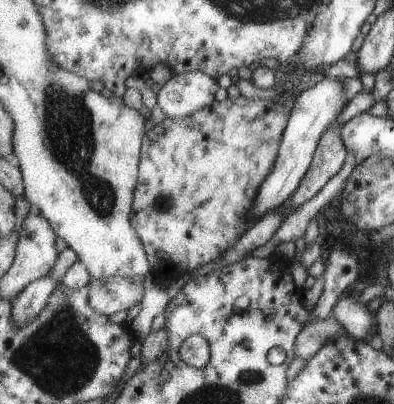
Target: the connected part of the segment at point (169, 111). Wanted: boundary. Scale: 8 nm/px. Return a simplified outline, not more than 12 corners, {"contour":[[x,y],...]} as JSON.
{"contour":[[172,73],[158,93],[166,117],[181,120],[215,101],[217,79]]}

